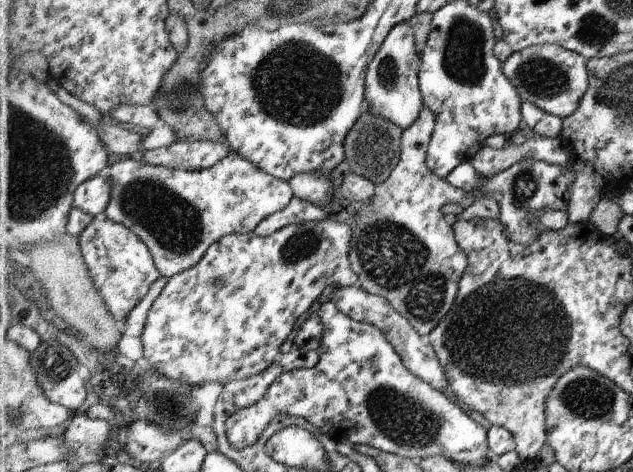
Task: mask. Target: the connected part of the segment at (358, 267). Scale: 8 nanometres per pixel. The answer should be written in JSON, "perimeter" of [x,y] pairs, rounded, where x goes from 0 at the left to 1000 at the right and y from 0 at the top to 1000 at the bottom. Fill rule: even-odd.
{"perimeter":[[[670,225],[659,258],[638,273],[633,292],[632,343],[619,369],[603,390],[592,392],[591,417],[577,428],[556,453],[559,464],[556,504],[553,504],[553,564],[564,585],[564,602],[578,619],[608,631],[667,712],[673,714],[708,665],[727,614],[728,585],[741,564],[739,538],[722,515],[709,460],[698,453],[698,436],[711,428],[739,432],[746,422],[742,407],[720,398],[705,379],[679,364],[676,314],[684,280],[689,275],[690,246]]]}

